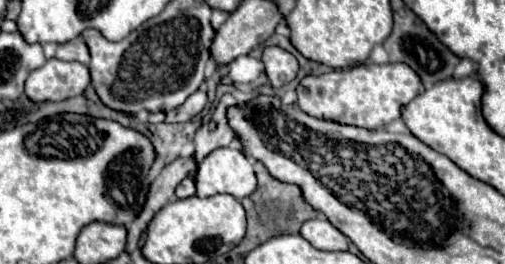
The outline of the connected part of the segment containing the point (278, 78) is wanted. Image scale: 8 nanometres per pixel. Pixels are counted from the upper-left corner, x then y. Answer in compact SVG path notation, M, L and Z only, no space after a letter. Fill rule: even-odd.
M265 47L263 51L263 63L265 63L265 73L269 77L269 83L273 87L283 87L289 81L295 79L299 71L297 59L283 51L281 47Z

